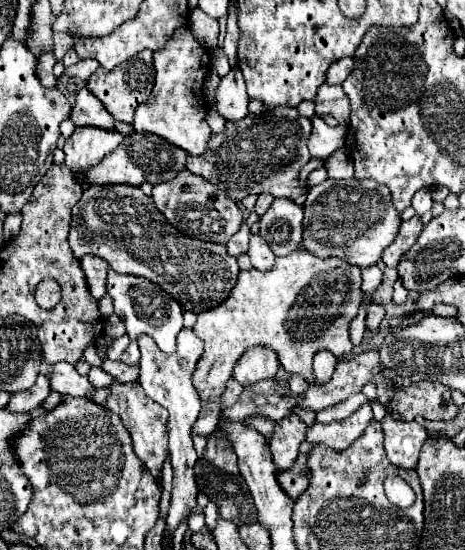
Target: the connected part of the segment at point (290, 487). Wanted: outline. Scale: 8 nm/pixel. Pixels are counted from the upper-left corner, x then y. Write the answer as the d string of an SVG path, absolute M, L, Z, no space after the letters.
M303 446L301 448L301 456L297 458L297 466L293 466L293 470L283 470L277 474L277 480L281 482L281 488L293 498L297 500L309 486L311 480L311 470L307 468L307 454L313 450L313 446Z

